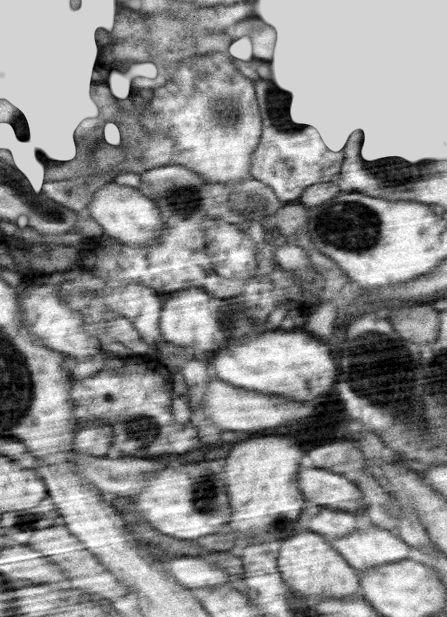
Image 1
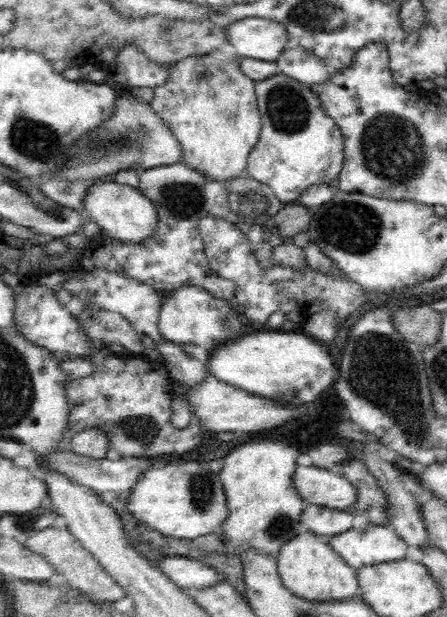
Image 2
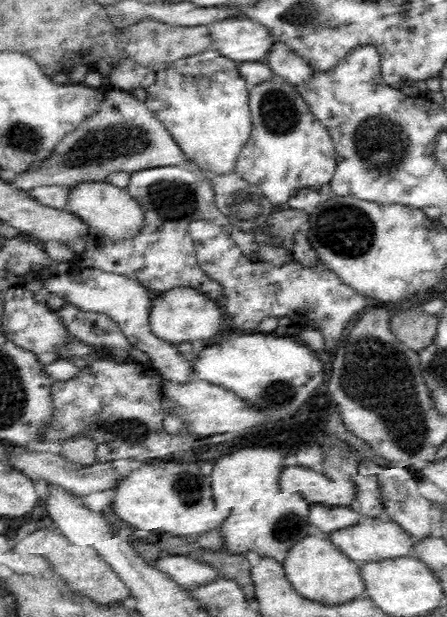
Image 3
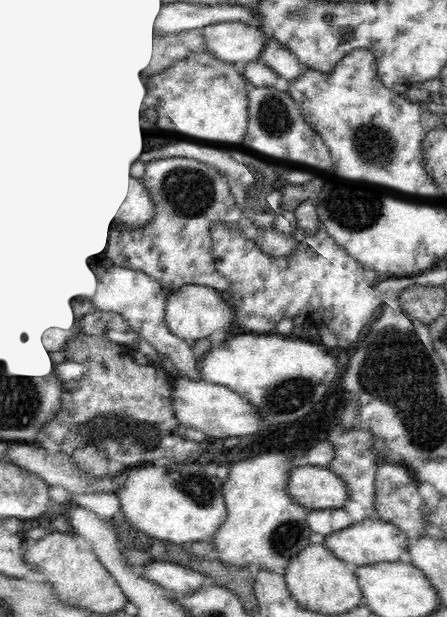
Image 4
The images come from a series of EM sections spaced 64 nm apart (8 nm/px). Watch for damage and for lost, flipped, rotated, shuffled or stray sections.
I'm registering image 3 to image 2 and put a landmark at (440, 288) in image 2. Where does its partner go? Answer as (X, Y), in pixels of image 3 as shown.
(432, 290)

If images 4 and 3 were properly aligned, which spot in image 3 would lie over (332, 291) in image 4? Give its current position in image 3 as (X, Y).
(314, 298)

